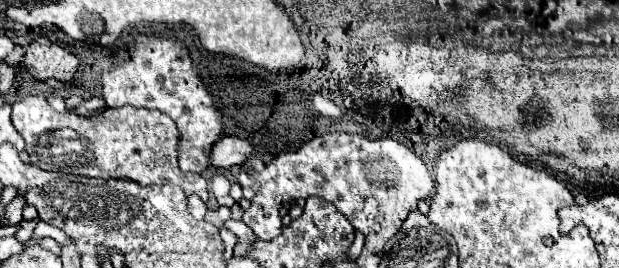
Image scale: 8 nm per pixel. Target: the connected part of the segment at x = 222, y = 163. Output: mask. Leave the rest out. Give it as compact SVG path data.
M225 136L217 144L213 144L213 152L209 152L211 168L225 170L241 164L251 154L251 144L241 138Z

